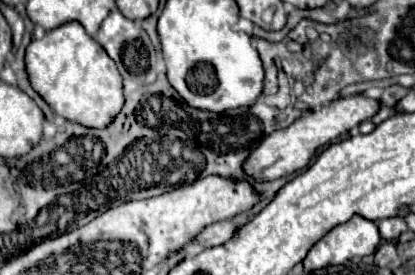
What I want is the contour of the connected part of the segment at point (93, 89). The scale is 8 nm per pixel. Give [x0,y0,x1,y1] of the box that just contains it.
[26,22,124,128]

